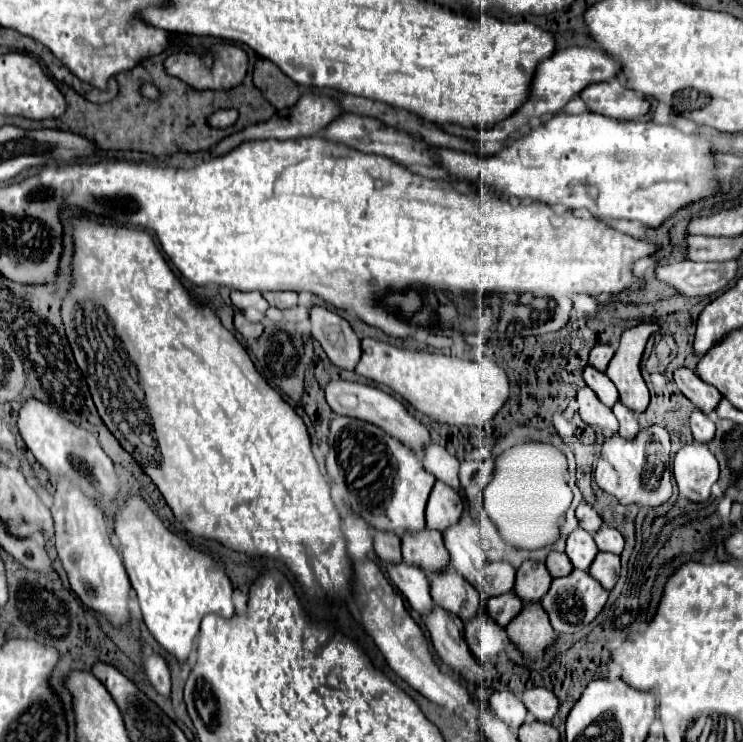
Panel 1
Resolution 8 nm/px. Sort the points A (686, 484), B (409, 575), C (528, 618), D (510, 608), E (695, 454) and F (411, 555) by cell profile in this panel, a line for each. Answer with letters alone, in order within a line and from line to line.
A E
B
C
D
F

